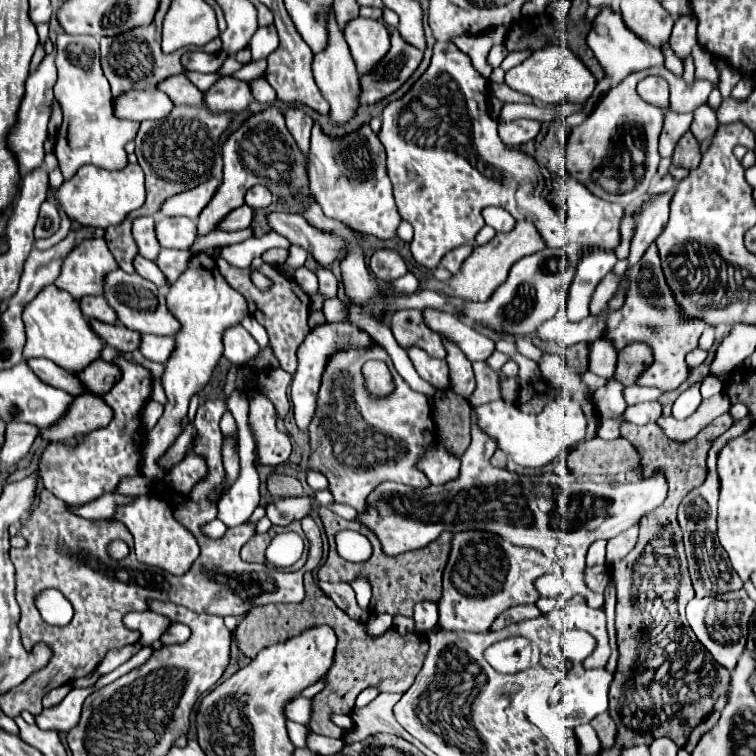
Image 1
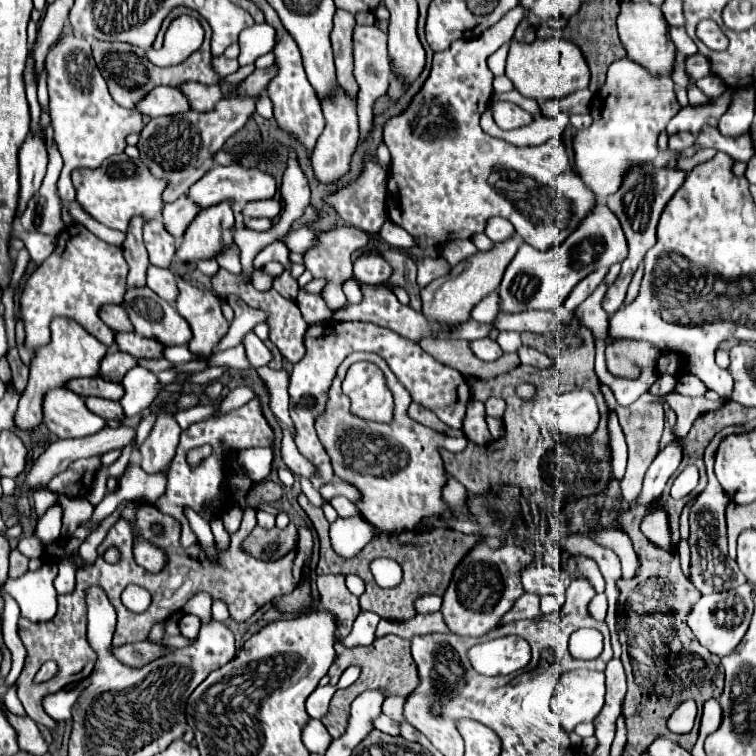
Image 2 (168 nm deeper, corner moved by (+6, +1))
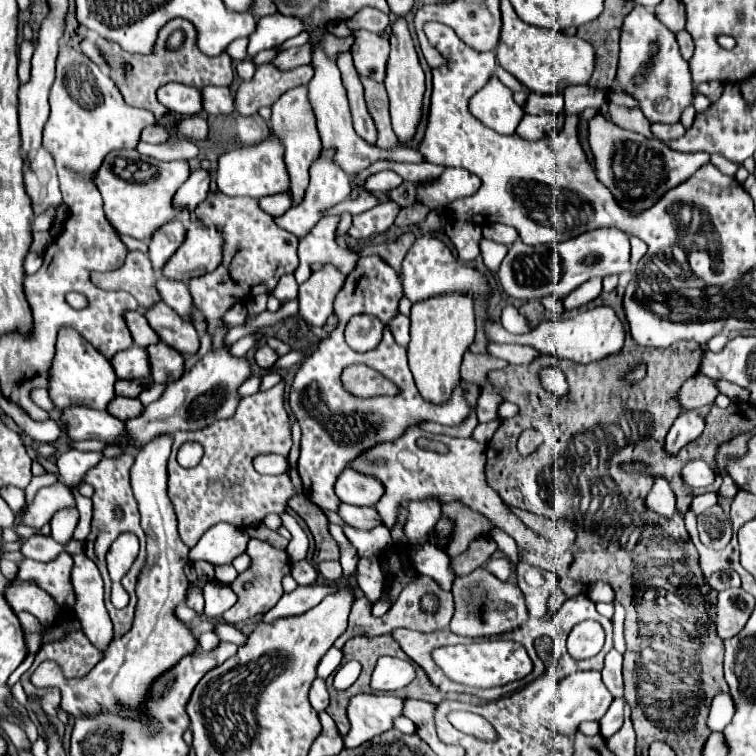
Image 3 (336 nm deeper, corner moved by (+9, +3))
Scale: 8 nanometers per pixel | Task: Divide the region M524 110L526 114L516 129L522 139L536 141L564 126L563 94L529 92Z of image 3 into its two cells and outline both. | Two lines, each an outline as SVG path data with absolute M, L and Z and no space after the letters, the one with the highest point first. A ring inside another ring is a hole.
M529 92L524 110L526 114L533 116L557 116L564 112L564 96Z
M565 112L557 116L525 114L519 122L516 133L522 139L536 141L563 128L565 117Z

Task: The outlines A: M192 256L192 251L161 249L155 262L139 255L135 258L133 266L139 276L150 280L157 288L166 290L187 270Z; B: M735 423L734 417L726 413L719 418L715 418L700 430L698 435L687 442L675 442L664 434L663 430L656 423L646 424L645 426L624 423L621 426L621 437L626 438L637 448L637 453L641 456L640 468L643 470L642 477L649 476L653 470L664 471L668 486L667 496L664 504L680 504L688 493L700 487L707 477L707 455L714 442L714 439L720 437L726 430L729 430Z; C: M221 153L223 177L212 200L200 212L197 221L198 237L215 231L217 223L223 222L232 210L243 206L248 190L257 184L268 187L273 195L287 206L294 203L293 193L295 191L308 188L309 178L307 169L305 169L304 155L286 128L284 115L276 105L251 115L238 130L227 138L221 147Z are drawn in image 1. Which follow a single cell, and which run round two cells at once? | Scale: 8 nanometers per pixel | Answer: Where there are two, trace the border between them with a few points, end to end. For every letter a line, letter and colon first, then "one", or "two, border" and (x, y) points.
A: two, border (155, 262), (164, 274), (168, 285)
B: one
C: one

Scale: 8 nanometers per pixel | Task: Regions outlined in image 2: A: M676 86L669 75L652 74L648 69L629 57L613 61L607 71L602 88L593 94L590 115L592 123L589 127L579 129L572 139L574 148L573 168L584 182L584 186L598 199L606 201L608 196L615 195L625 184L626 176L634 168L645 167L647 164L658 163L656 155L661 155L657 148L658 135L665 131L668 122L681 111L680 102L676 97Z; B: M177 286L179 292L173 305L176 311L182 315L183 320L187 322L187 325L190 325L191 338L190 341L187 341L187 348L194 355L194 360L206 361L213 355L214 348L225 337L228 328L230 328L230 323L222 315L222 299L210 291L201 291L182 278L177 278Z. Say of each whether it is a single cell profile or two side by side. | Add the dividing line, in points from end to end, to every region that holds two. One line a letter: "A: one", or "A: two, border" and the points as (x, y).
A: one
B: one

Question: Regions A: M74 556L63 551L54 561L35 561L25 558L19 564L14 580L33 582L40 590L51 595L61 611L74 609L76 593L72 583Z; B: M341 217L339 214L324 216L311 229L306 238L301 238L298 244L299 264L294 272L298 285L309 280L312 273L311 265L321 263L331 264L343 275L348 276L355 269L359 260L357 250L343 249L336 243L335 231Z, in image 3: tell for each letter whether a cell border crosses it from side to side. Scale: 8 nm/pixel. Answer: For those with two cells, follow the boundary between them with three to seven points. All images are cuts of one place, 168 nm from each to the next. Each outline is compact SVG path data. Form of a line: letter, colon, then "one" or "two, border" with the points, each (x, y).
A: one
B: one

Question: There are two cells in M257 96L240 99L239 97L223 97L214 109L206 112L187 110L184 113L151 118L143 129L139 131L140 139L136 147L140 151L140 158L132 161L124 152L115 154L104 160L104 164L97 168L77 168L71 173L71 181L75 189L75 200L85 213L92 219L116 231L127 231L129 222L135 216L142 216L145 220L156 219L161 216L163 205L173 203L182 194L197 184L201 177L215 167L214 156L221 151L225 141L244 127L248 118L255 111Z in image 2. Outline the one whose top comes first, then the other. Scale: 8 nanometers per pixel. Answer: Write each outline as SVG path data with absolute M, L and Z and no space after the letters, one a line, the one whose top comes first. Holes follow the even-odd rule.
M257 96L242 99L239 97L223 97L211 111L187 110L184 113L151 118L146 125L143 125L143 129L139 131L140 139L136 144L138 151L140 151L139 160L148 168L153 177L166 181L167 186L161 195L163 205L173 203L173 201L177 201L178 198L182 197L182 194L187 194L188 190L194 184L197 184L201 177L204 177L210 169L215 167L214 156L221 151L222 146L230 136L233 136L239 129L244 127L248 118L255 111L256 101Z
M124 152L105 159L100 167L75 169L71 173L71 181L75 200L85 213L110 229L125 232L135 216L142 216L145 220L161 216L161 195L167 186L166 181L153 177L142 161L132 161Z

